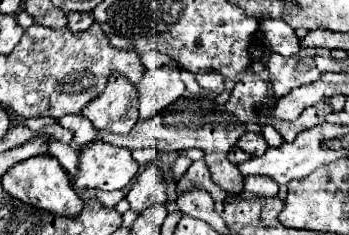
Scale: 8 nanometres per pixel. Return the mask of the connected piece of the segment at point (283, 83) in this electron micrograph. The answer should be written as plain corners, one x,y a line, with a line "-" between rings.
270,54
266,66
270,72
270,88
272,88
272,98
280,98
284,96
290,88
292,88
292,80
296,76
294,68
296,68
298,60
296,58
286,58
280,54

